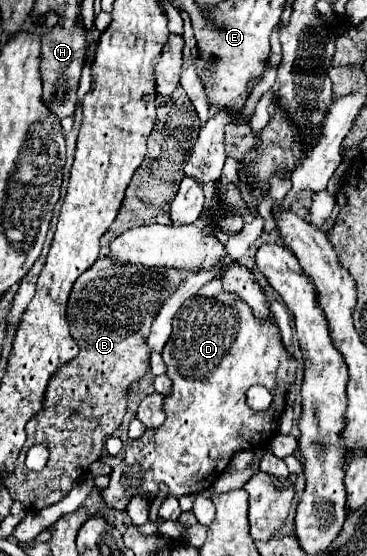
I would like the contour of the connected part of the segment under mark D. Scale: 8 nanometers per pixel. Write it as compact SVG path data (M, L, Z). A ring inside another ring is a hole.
M211 280L201 286L199 292L179 308L179 314L175 314L173 318L171 338L163 348L163 360L167 366L167 376L173 380L173 392L165 398L163 404L167 420L161 428L145 430L141 438L127 440L121 464L113 468L109 486L101 490L103 500L115 510L125 510L129 500L139 494L147 496L153 502L159 494L161 484L167 486L165 498L181 498L187 494L203 492L219 474L225 472L237 452L255 452L265 448L277 432L279 416L285 408L287 386L295 382L295 372L299 366L297 360L293 360L283 348L275 322L257 320L247 304L237 300L233 294L223 292L219 280ZM255 384L265 386L273 396L273 404L267 412L251 412L247 406L245 392Z

